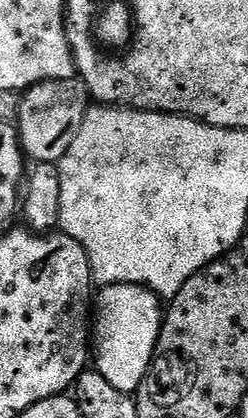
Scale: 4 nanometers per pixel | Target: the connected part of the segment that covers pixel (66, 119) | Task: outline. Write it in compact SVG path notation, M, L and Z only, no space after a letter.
M79 81L40 82L23 91L20 102L18 133L21 147L33 163L59 163L64 152L74 144L74 136L82 128L82 120L90 109L90 95Z

